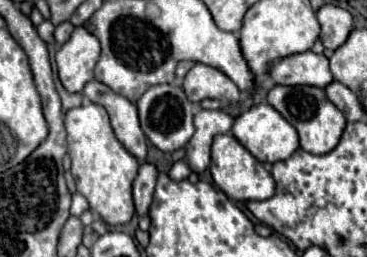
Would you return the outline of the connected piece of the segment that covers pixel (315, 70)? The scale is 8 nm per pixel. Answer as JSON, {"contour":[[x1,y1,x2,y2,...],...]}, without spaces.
{"contour":[[302,52,292,54,286,58,276,58,270,64,268,76,274,84,280,86,328,86,334,78,328,68,328,58,324,54,314,52]]}

